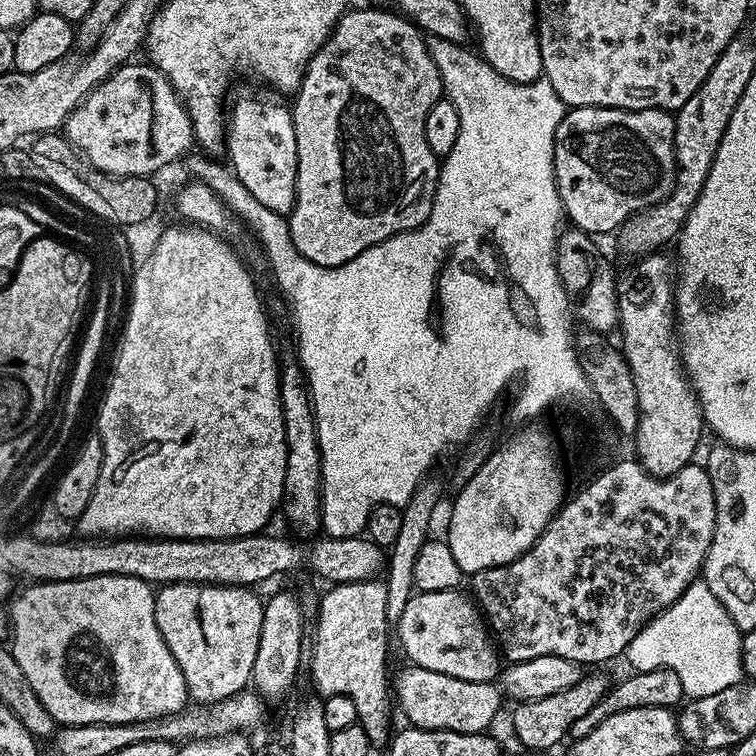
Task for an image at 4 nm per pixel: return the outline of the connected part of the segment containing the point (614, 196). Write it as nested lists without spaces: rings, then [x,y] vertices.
[[[574,108],[565,111],[554,142],[554,174],[564,216],[589,234],[615,233],[632,216],[663,202],[676,185],[675,129],[675,115],[660,108]]]

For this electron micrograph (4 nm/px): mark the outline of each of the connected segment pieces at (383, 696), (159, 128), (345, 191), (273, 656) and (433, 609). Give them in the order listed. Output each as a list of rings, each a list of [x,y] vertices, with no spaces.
[[[383,579],[363,580],[349,584],[333,584],[329,592],[320,600],[320,622],[316,626],[316,649],[311,649],[312,676],[316,679],[316,688],[321,697],[334,694],[346,694],[354,698],[358,709],[358,722],[368,735],[369,745],[387,745],[394,735],[392,712],[394,716],[394,698],[390,693],[390,672],[388,676],[388,627],[390,621],[386,614],[387,583]]]
[[[129,62],[107,76],[93,92],[75,108],[64,121],[63,135],[67,136],[77,152],[100,172],[109,176],[120,173],[159,173],[159,168],[179,161],[194,148],[192,120],[184,108],[180,93],[151,63]]]
[[[356,8],[345,11],[334,30],[326,38],[324,45],[314,54],[308,64],[304,80],[294,93],[291,101],[292,121],[294,122],[294,138],[298,138],[298,182],[296,183],[296,201],[291,212],[287,213],[288,229],[294,246],[298,246],[298,254],[318,266],[333,268],[350,262],[350,258],[358,258],[362,250],[374,246],[378,242],[386,242],[386,238],[409,232],[426,222],[436,197],[436,183],[440,181],[441,161],[430,150],[426,142],[426,114],[430,114],[430,106],[442,99],[444,87],[438,74],[438,66],[434,66],[434,58],[428,49],[428,40],[407,16],[399,11],[383,12],[380,8]]]
[[[276,592],[273,594],[272,597],[267,597],[267,599],[264,600],[264,614],[262,616],[262,635],[258,640],[258,654],[256,657],[254,657],[254,670],[252,671],[252,683],[251,687],[255,689],[257,693],[265,701],[271,702],[271,700],[280,700],[283,698],[284,695],[287,694],[288,691],[292,688],[292,683],[296,680],[296,671],[300,668],[300,659],[302,659],[304,656],[306,656],[306,648],[304,652],[304,608],[302,605],[300,605],[300,600],[298,597],[295,596],[292,592]]]
[[[453,590],[413,594],[396,624],[400,642],[415,667],[450,674],[450,678],[462,678],[466,682],[490,684],[501,675],[502,656],[479,607],[462,593]]]

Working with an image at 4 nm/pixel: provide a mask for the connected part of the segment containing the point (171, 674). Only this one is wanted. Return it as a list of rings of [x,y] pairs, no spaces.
[[[106,574],[81,580],[32,582],[27,586],[29,588],[20,597],[17,595],[11,601],[12,606],[10,604],[10,651],[18,662],[18,666],[22,666],[22,674],[26,674],[26,682],[30,682],[34,694],[38,694],[38,702],[42,702],[42,706],[46,706],[46,710],[57,725],[141,724],[147,720],[160,720],[163,716],[176,716],[189,707],[190,697],[186,678],[182,676],[182,670],[178,666],[178,662],[174,660],[174,654],[170,654],[170,646],[166,646],[166,642],[162,638],[162,630],[158,630],[158,622],[154,616],[156,592],[153,585],[146,583],[142,578],[130,578],[122,574]]]

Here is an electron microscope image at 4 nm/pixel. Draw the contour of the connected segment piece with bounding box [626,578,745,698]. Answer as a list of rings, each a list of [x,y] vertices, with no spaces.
[[[700,578],[693,580],[692,585],[665,612],[653,616],[645,624],[643,630],[628,643],[626,660],[638,672],[655,668],[674,670],[674,674],[678,674],[678,679],[682,682],[685,697],[688,698],[718,694],[718,690],[732,688],[745,679],[740,628],[730,618],[730,614],[726,614],[726,606],[722,606],[722,602],[714,598],[714,590],[710,590],[710,586]]]

